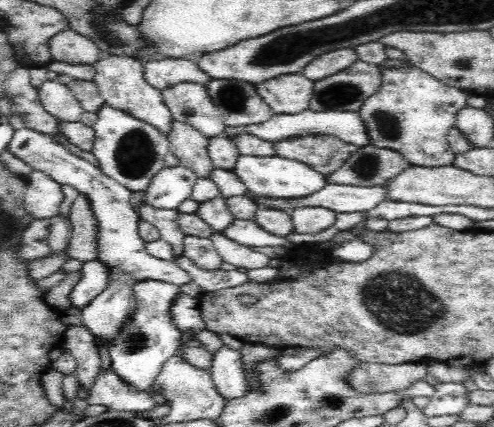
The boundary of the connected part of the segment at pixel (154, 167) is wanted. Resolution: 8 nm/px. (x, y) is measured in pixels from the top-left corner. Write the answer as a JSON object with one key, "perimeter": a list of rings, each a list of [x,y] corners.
{"perimeter":[[[106,103],[98,109],[97,121],[91,127],[95,130],[94,148],[91,151],[96,155],[102,173],[131,191],[145,192],[154,175],[164,168],[164,158],[170,151],[168,137],[146,121]]]}

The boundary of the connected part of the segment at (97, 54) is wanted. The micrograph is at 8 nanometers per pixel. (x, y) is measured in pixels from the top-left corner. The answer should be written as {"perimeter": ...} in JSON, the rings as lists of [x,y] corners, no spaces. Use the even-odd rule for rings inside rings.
{"perimeter":[[[70,26],[49,38],[48,46],[54,60],[69,64],[96,64],[104,52],[88,37],[74,31]]]}

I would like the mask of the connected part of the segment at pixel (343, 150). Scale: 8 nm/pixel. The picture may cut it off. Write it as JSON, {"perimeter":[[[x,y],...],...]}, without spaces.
{"perimeter":[[[305,134],[273,143],[275,154],[303,162],[320,174],[336,172],[359,148],[334,135]]]}

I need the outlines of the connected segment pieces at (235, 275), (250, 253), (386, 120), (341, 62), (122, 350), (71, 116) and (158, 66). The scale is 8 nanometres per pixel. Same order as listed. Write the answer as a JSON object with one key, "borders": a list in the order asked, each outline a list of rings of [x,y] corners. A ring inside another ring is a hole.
{"borders":[[[[184,253],[178,255],[174,260],[204,292],[215,292],[252,282],[246,273],[236,270],[205,270],[205,268],[200,268],[191,262]]],[[[214,232],[209,237],[225,263],[247,270],[266,267],[273,263],[273,260],[266,254],[252,250],[252,247],[242,245],[226,237],[224,233]]],[[[383,68],[381,69],[381,85],[376,94],[369,96],[359,108],[359,113],[365,122],[372,146],[389,148],[399,153],[412,165],[446,166],[453,164],[455,153],[451,150],[447,134],[455,126],[457,112],[466,108],[468,91],[448,86],[422,69],[412,68]]],[[[353,48],[331,50],[321,55],[302,70],[306,78],[313,81],[322,80],[358,62],[358,55]]],[[[142,282],[142,288],[136,288],[138,307],[133,318],[126,322],[119,336],[111,343],[111,369],[124,382],[129,382],[130,386],[138,390],[150,393],[150,386],[154,384],[154,378],[160,374],[166,360],[176,355],[182,346],[184,333],[178,331],[170,317],[170,306],[174,304],[178,294],[182,294],[179,286],[170,282]]],[[[46,80],[38,88],[38,97],[44,109],[64,122],[78,122],[85,111],[73,90],[57,80]]],[[[166,58],[143,62],[145,79],[160,91],[179,82],[206,84],[211,78],[202,72],[194,58]]]]}

